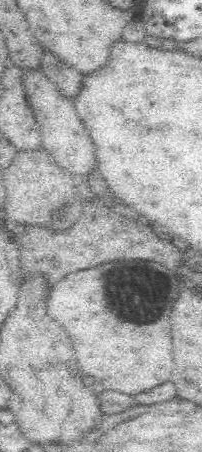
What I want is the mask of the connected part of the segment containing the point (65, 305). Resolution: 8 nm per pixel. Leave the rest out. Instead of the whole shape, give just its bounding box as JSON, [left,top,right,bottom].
[49,266,173,394]

